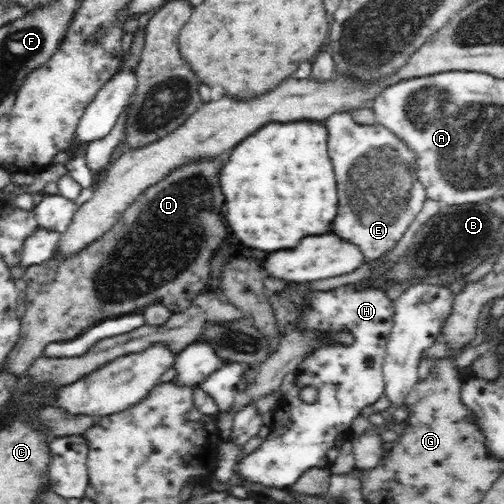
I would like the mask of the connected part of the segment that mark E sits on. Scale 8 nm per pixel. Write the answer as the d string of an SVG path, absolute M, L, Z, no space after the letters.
M351 112L332 114L322 124L328 130L328 154L332 158L338 182L338 216L334 218L332 230L342 240L346 238L358 247L368 262L380 259L396 247L427 199L426 189L418 181L414 170L416 155L382 124L357 124Z

